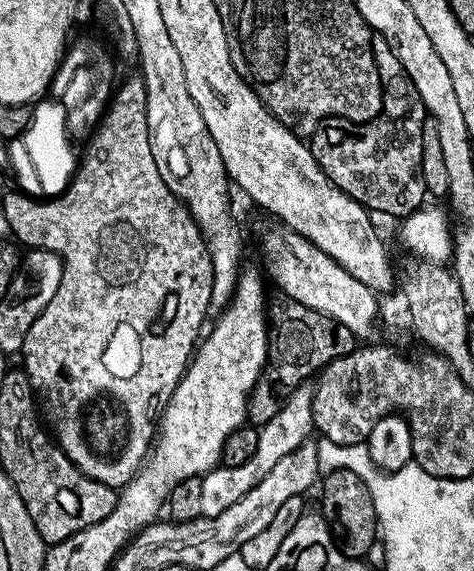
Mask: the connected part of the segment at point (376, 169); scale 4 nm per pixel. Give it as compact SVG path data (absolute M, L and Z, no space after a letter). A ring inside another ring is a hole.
M371 36L372 51L382 81L382 113L373 121L355 123L329 117L314 130L308 144L316 163L337 189L349 193L371 214L387 213L405 219L423 208L428 194L421 173L421 133L428 118L416 83L408 79L404 63L396 59L392 47L380 36Z

